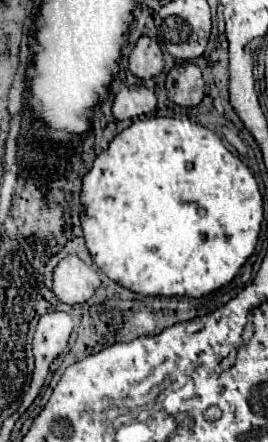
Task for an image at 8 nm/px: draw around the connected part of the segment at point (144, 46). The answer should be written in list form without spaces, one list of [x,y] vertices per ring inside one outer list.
[[[149,36],[137,38],[129,54],[129,70],[139,78],[157,76],[163,70],[163,52],[155,38]]]

